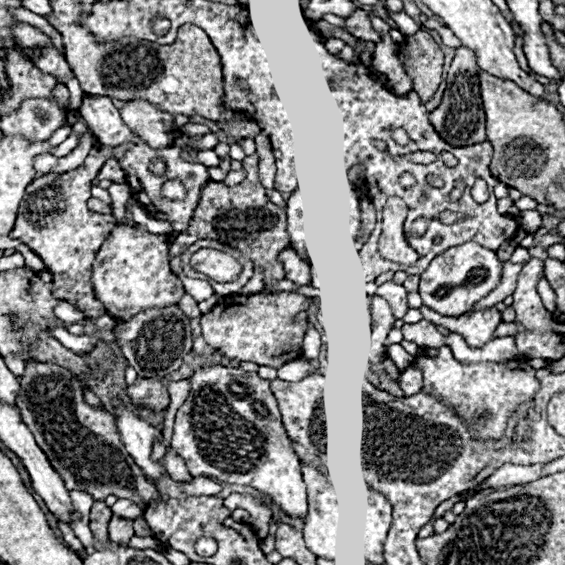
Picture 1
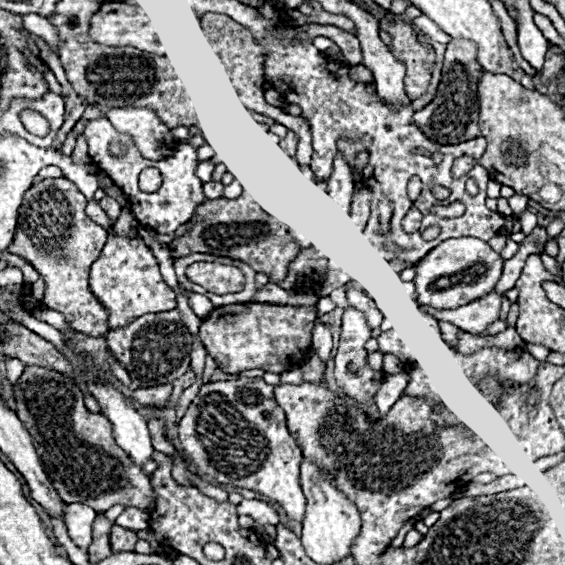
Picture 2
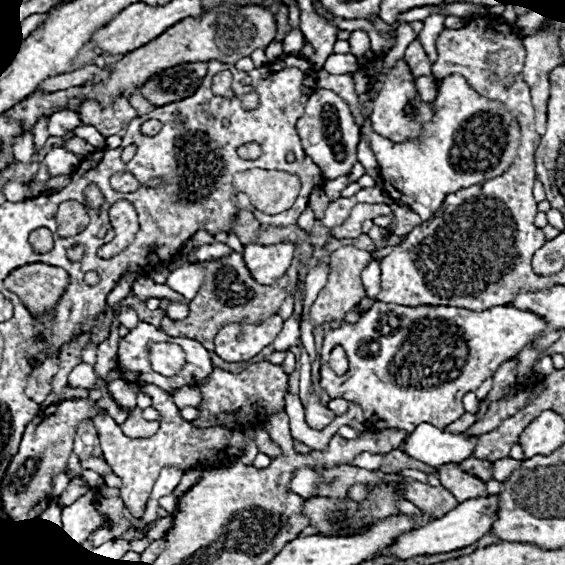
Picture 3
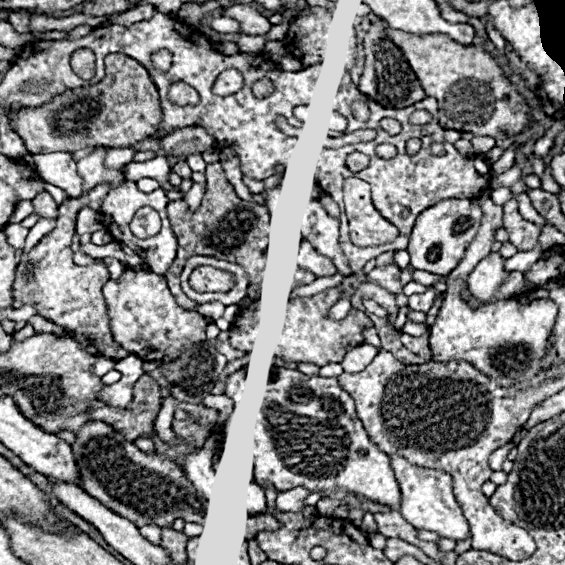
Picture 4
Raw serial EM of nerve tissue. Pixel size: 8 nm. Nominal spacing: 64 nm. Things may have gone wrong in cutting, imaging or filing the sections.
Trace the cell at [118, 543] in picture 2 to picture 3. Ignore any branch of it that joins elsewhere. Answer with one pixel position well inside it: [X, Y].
[465, 485]

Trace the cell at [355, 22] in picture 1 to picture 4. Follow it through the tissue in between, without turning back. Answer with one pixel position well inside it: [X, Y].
[251, 22]

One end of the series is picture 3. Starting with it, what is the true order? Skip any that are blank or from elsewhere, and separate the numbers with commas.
3, 4, 1, 2

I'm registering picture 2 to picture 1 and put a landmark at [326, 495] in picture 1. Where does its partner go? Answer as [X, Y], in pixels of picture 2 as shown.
[325, 505]

